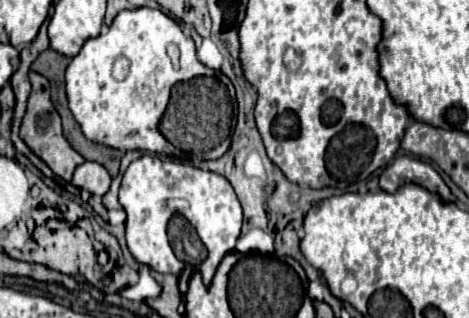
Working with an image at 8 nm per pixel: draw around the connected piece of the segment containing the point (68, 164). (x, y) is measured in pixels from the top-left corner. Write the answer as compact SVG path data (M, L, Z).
M35 71L29 73L29 79L31 79L31 85L33 85L33 91L31 91L31 97L29 97L27 113L25 113L25 117L23 117L21 133L19 133L19 135L21 135L21 139L25 141L25 145L27 145L37 157L41 157L41 159L47 163L47 167L49 167L57 177L61 177L63 181L71 181L75 167L79 167L79 165L85 163L85 161L83 161L83 157L79 157L79 153L75 153L75 151L71 149L71 145L67 145L67 141L65 141L65 137L63 137L63 133L61 133L61 117L59 117L59 113L55 111L55 107L53 107L53 103L51 103L51 97L49 97L49 81L47 81L43 75L35 73Z

